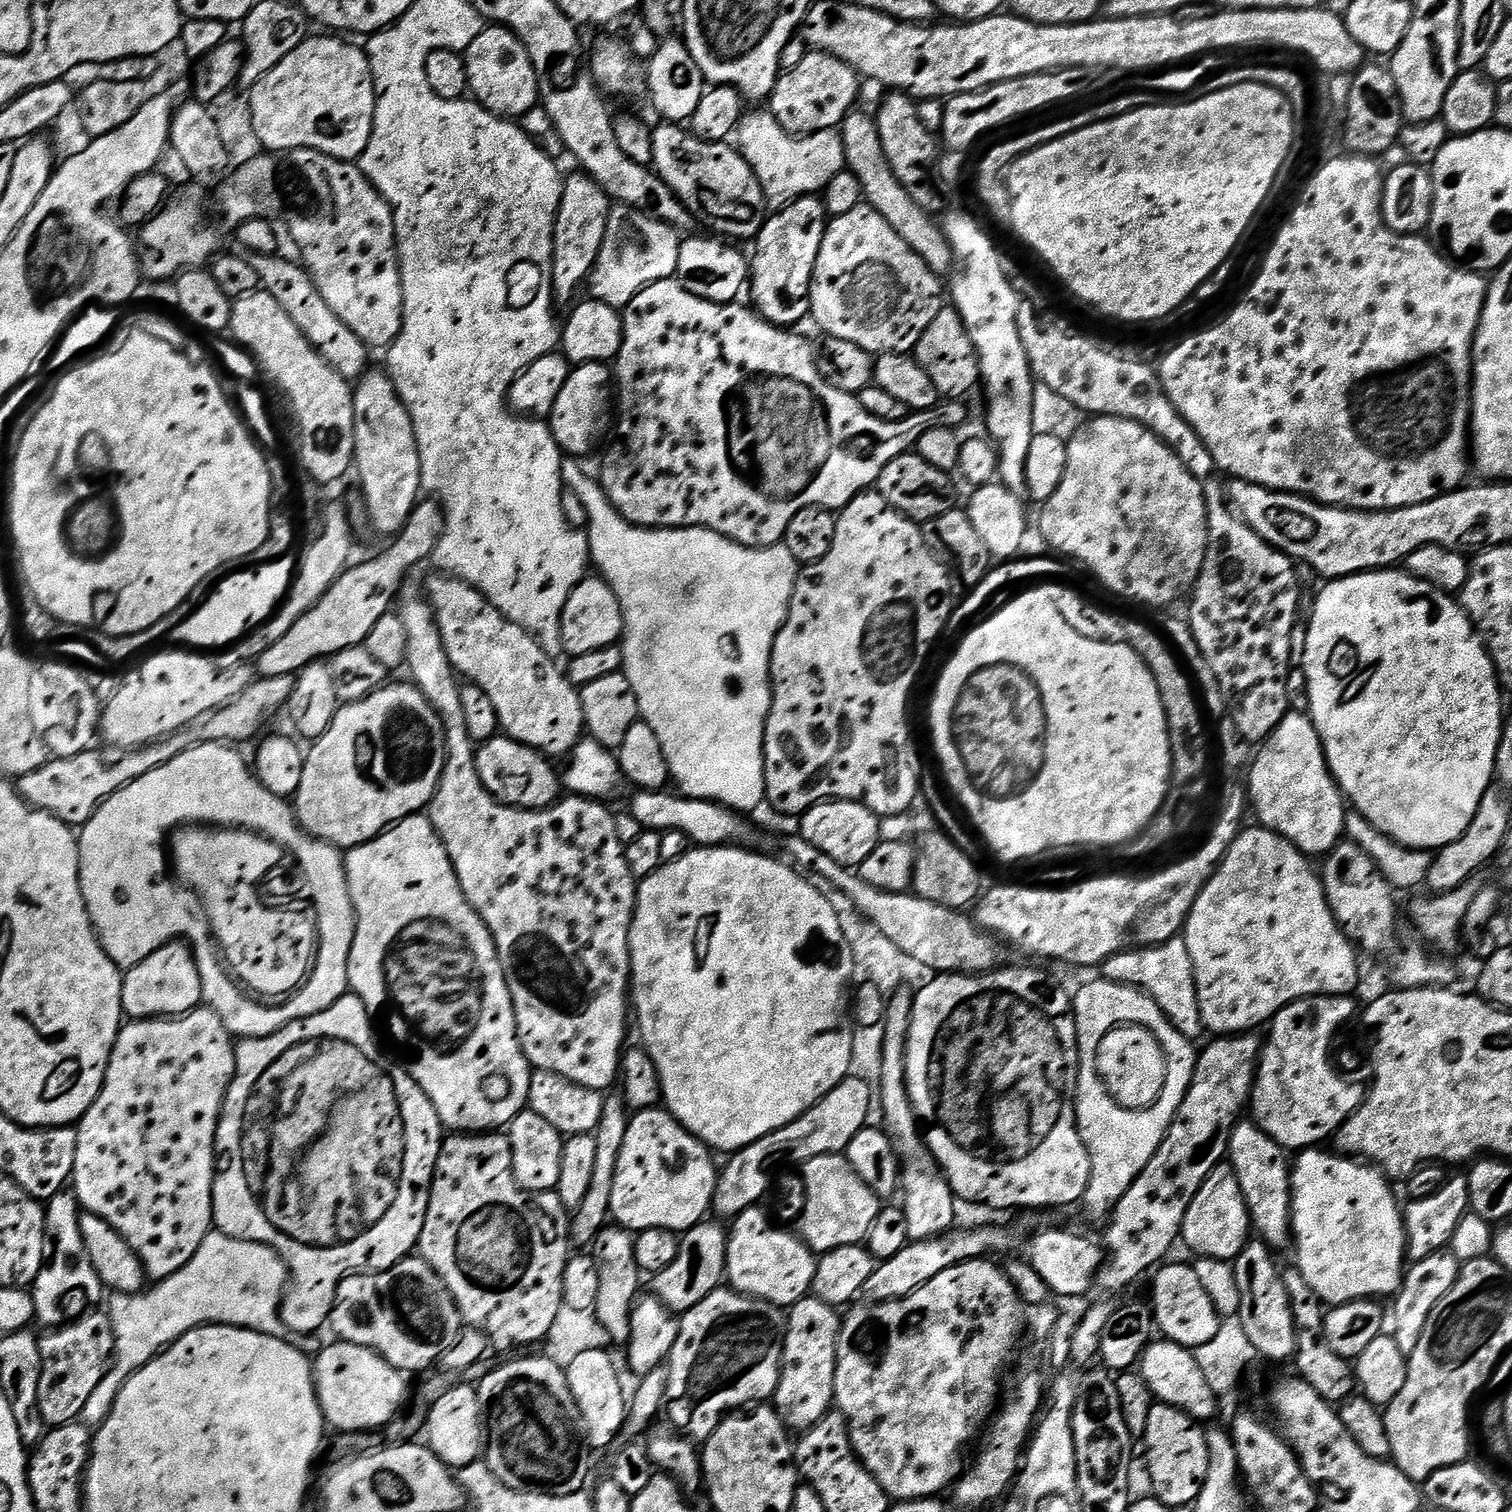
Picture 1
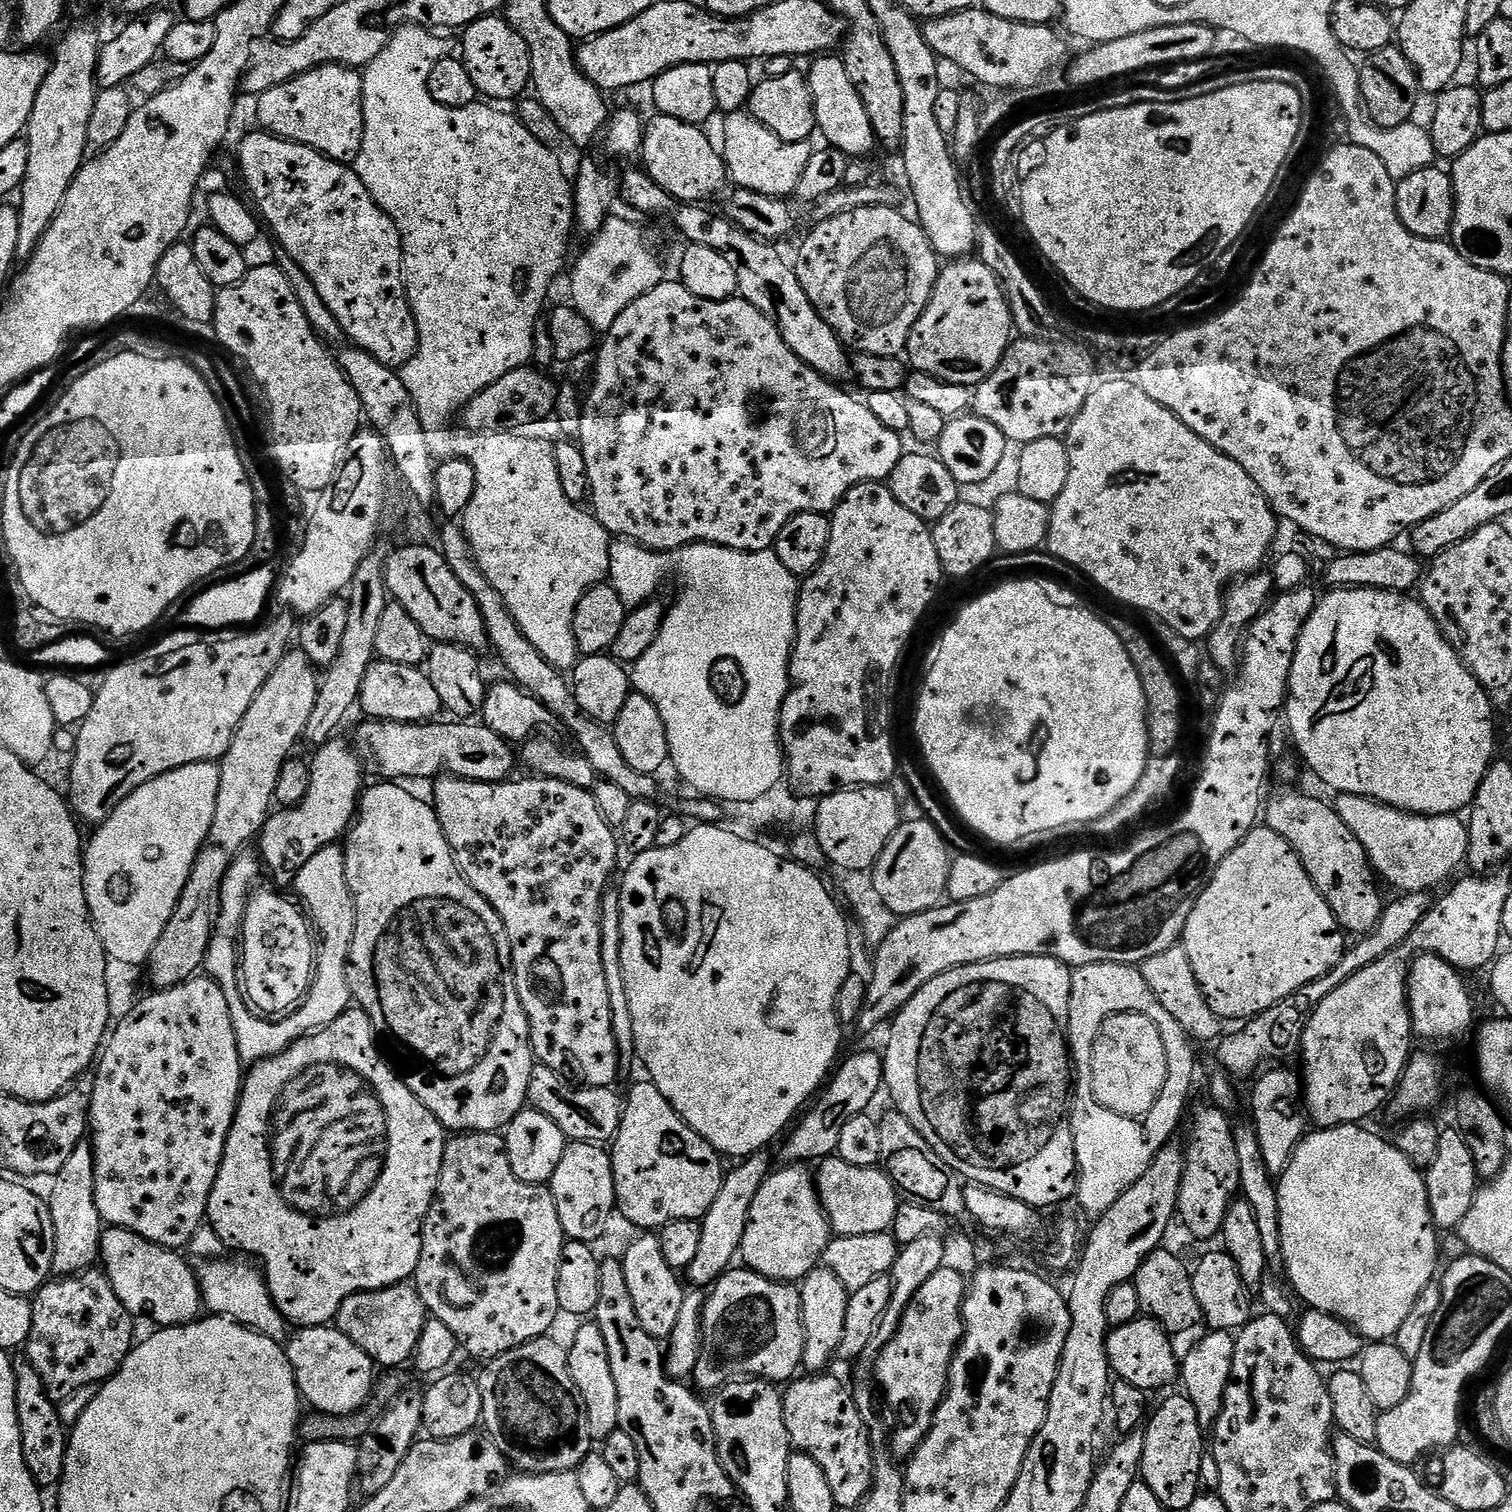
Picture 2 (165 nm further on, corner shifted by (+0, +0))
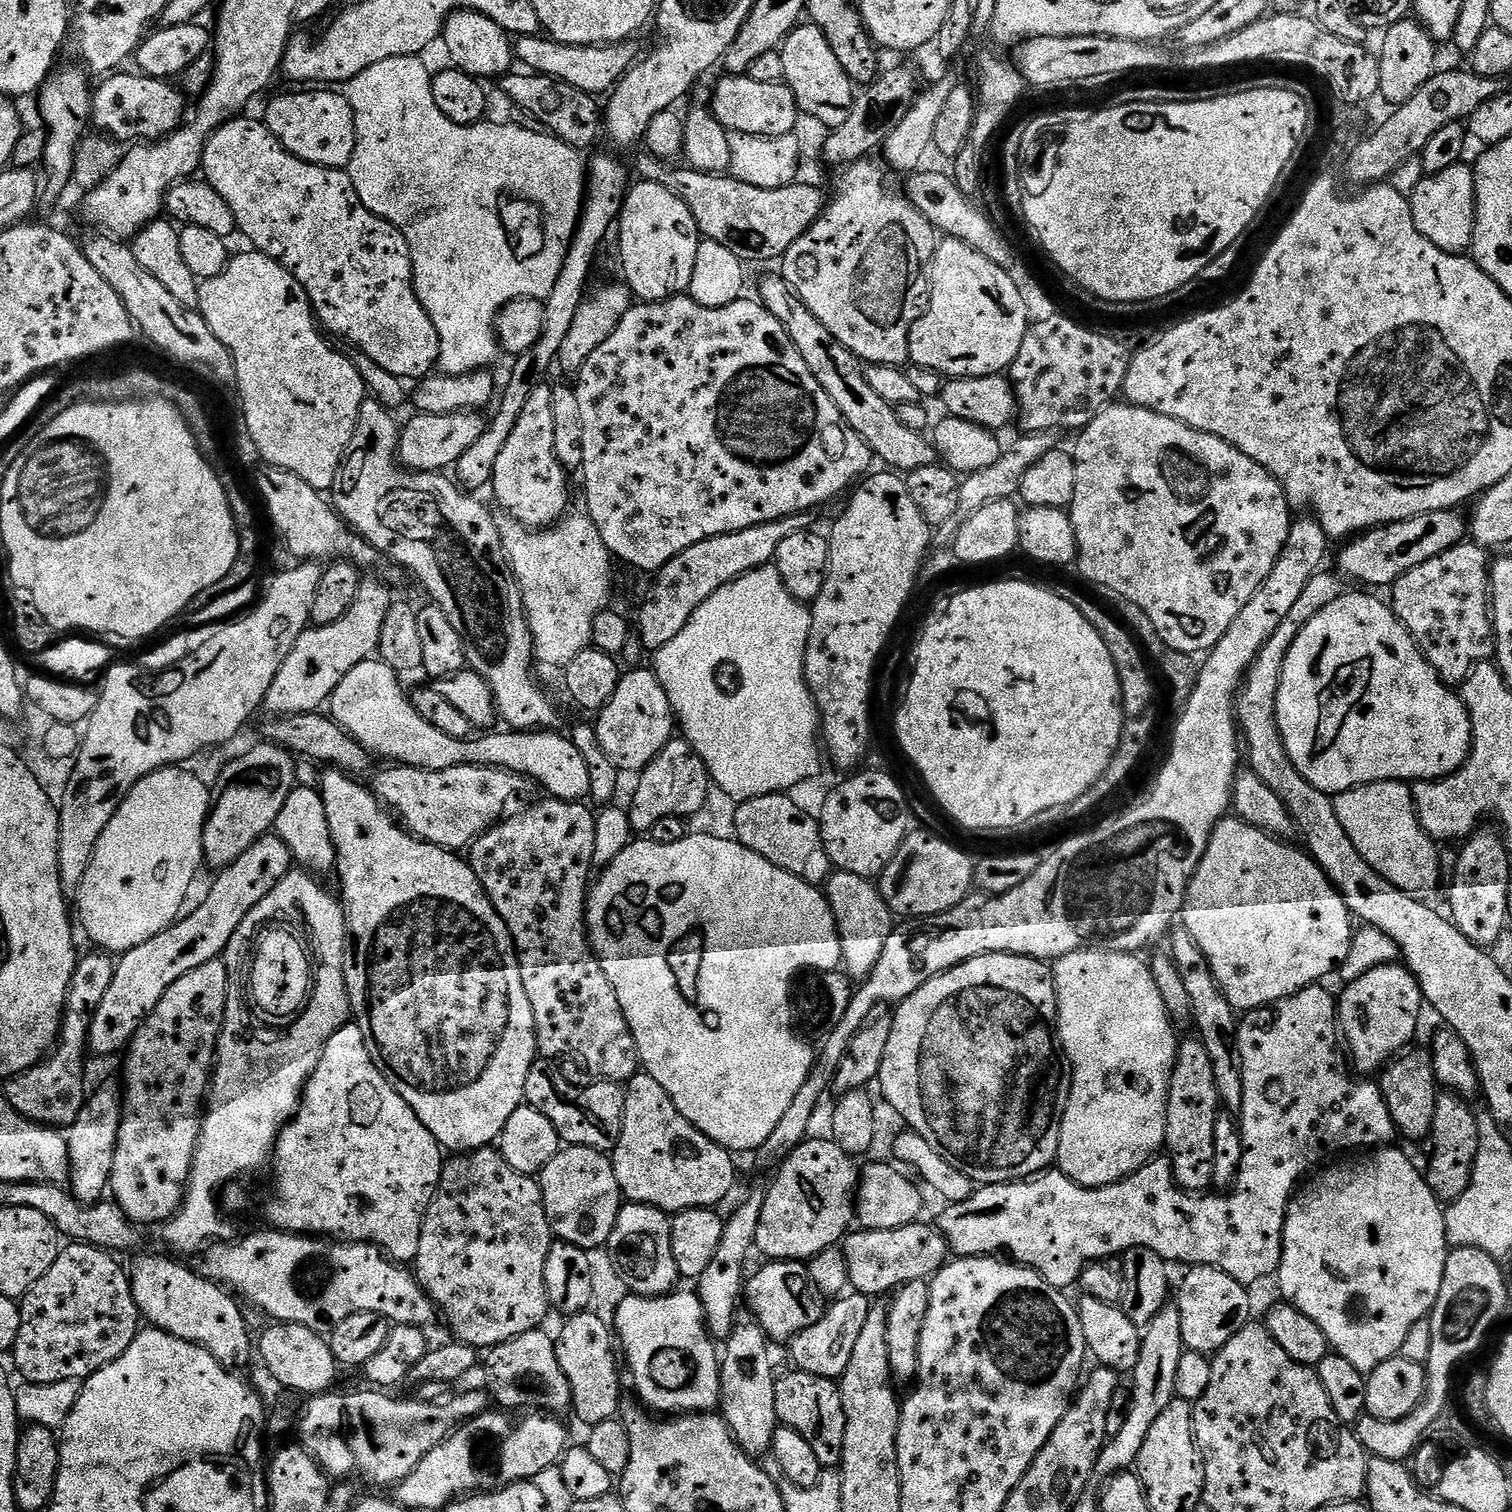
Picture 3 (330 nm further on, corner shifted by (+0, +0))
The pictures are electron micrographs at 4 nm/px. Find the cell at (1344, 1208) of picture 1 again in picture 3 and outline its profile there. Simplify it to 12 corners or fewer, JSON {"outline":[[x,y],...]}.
{"outline":[[1402,1149],[1313,1175],[1281,1297],[1365,1374],[1431,1313],[1444,1208]]}

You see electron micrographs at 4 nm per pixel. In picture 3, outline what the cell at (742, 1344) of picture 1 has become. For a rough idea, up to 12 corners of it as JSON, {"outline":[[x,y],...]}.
{"outline":[[801,1261],[764,1262],[746,1308],[769,1341],[824,1317]]}

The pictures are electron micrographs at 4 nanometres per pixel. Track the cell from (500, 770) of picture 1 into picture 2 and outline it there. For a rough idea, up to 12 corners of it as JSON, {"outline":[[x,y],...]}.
{"outline":[[365,719],[354,751],[388,782],[498,784],[518,764],[483,722]]}

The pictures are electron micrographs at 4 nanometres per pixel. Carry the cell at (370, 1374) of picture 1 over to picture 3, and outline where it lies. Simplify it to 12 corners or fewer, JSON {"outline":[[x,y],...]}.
{"outline":[[269,1323],[258,1352],[281,1389],[324,1394],[331,1343],[305,1324]]}

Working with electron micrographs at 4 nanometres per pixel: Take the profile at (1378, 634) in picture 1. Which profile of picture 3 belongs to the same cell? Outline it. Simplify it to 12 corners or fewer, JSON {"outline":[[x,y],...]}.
{"outline":[[1345,591],[1278,686],[1318,790],[1442,780],[1472,723],[1391,603]]}

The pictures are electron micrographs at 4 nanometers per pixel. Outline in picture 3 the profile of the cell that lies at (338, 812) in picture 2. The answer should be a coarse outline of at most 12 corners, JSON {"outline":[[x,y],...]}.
{"outline":[[258,838],[189,916],[115,961],[88,1048],[123,1053],[178,978],[221,959],[293,871]]}

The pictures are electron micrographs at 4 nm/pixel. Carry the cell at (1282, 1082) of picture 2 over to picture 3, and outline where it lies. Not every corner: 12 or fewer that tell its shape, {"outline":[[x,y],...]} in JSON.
{"outline":[[1337,997],[1245,1011],[1242,1166],[1193,1194],[1152,1159],[948,1204],[949,1249],[1068,1290],[1132,1248],[1275,1277],[1301,1181],[1391,1145]]}

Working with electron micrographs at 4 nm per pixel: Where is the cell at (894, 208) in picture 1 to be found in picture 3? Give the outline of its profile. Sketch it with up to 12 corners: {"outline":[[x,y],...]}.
{"outline":[[817,24],[778,51],[801,113],[828,130],[857,93]]}

